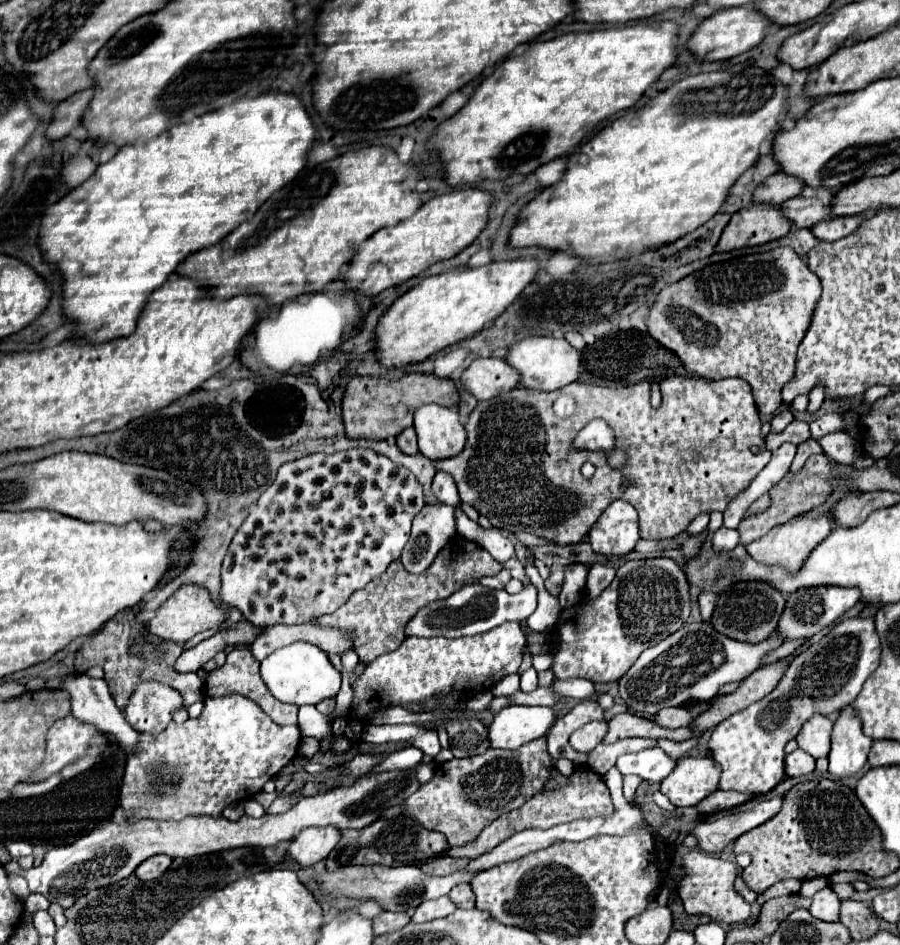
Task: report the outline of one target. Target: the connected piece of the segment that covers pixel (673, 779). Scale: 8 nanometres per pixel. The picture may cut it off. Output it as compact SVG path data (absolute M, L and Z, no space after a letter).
M690 757L690 761L682 761L682 765L662 781L660 791L676 807L698 805L716 791L720 771L720 765L712 757Z

